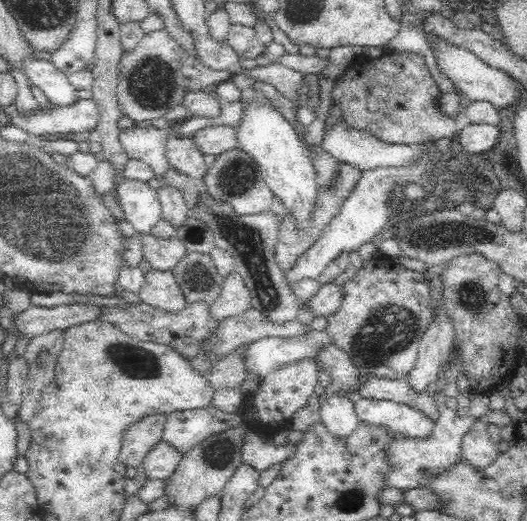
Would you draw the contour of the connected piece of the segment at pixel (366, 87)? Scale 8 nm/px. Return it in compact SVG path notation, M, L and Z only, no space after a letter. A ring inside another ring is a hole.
M385 52L374 60L357 60L353 68L349 68L335 82L331 92L331 100L337 98L342 116L347 123L373 133L379 139L391 144L415 144L436 141L439 138L455 138L462 124L445 114L437 102L441 98L441 90L425 62L423 54L417 52Z

